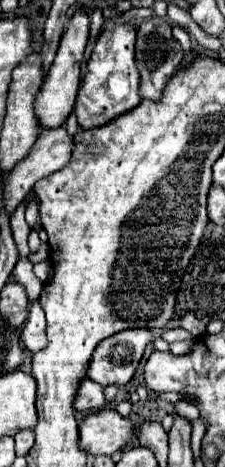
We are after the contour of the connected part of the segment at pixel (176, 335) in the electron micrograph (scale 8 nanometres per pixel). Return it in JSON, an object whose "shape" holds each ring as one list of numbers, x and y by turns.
{"shape":[[181,327,168,329,162,336,162,339,168,343,182,341,192,338,191,334]]}

